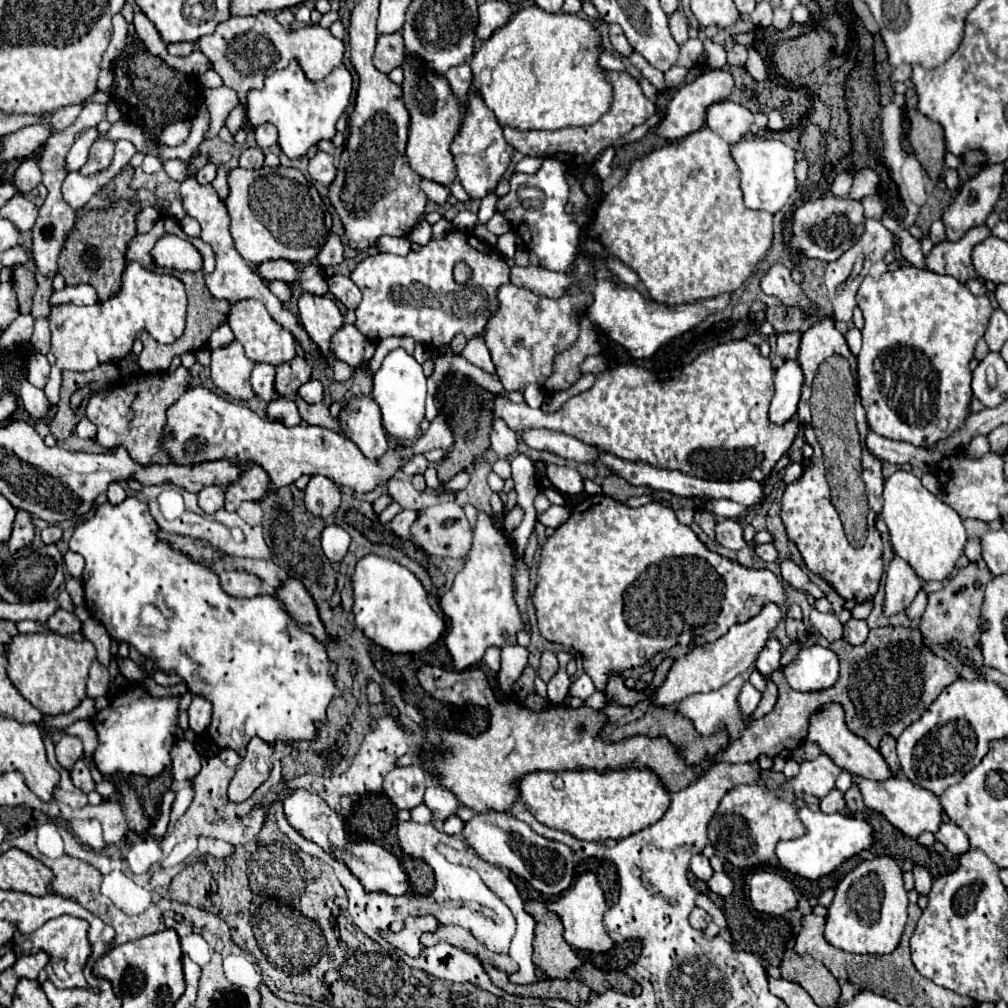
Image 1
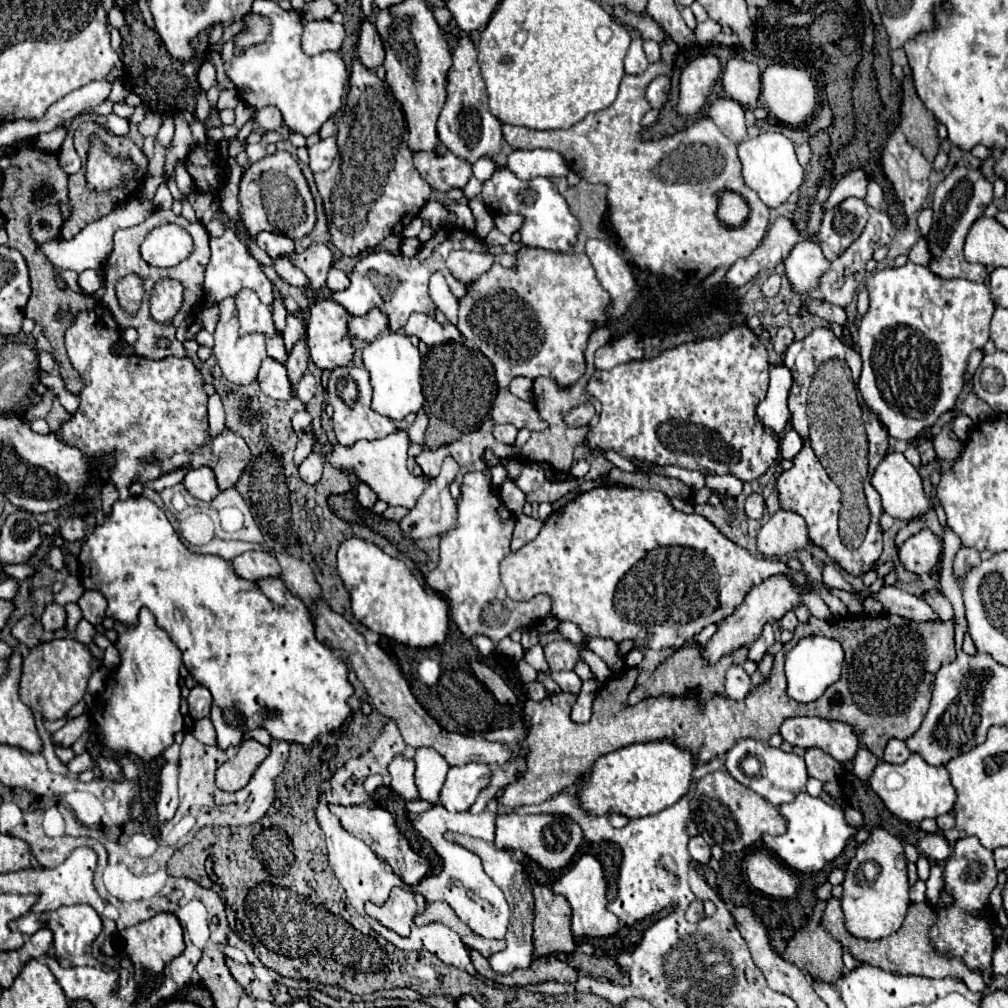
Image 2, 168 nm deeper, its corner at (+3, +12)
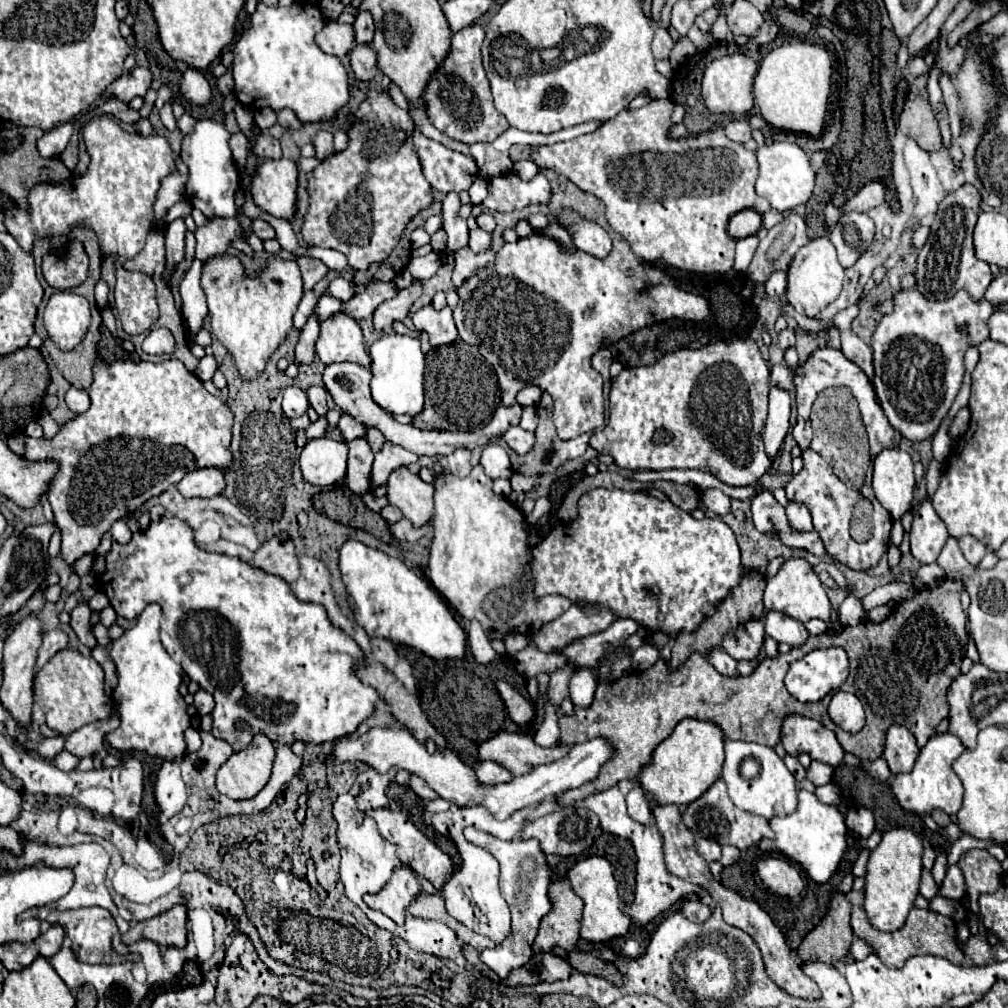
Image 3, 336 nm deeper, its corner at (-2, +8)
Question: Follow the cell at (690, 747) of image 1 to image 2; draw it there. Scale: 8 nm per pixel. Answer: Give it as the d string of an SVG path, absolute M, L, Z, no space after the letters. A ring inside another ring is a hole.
M684 644L682 648L674 650L656 670L654 674L640 686L636 686L632 690L632 694L628 696L628 704L636 704L638 700L646 698L646 696L658 696L662 692L670 692L670 694L684 694L686 688L690 686L702 686L702 698L708 700L710 694L724 694L724 674L726 670L732 666L732 664L742 664L746 660L746 654L748 654L748 646L742 646L738 648L736 652L728 654L728 656L722 656L716 664L710 664L706 662L702 656L700 656L700 646L698 644Z

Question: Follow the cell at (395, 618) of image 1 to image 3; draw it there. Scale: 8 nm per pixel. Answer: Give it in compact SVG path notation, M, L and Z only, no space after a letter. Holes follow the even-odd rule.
M347 540L341 548L341 576L351 598L355 620L369 636L387 638L411 646L435 660L461 658L465 654L465 632L449 612L443 596L401 560L387 556L359 540Z

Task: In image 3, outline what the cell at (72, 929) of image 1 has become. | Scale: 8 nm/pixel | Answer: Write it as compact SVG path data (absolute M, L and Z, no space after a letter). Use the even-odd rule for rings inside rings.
M79 908L79 910L65 910L65 912L57 912L53 910L49 914L49 922L51 924L59 924L63 926L65 934L71 938L73 946L73 954L77 956L77 960L87 962L87 964L119 964L126 960L137 962L140 960L138 954L129 954L127 956L117 956L111 948L111 936L115 932L115 920L113 916L103 910L103 908Z

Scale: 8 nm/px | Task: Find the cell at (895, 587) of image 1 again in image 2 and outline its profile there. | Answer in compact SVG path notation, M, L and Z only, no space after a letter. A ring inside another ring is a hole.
M922 528L918 534L910 536L900 546L900 562L908 572L926 574L936 564L938 554L942 550L942 540L932 530Z

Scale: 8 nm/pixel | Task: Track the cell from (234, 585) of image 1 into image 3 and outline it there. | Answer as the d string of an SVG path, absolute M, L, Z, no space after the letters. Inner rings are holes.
M285 534L277 536L277 538L269 540L269 542L263 542L259 546L259 550L255 552L253 566L261 568L263 572L275 574L275 576L283 578L289 584L293 580L297 580L297 576L299 576L295 546Z

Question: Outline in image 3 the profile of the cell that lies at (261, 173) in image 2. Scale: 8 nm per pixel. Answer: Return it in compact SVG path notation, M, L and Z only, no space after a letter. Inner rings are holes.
M289 158L263 160L253 182L253 202L267 214L291 220L297 212L297 164Z

